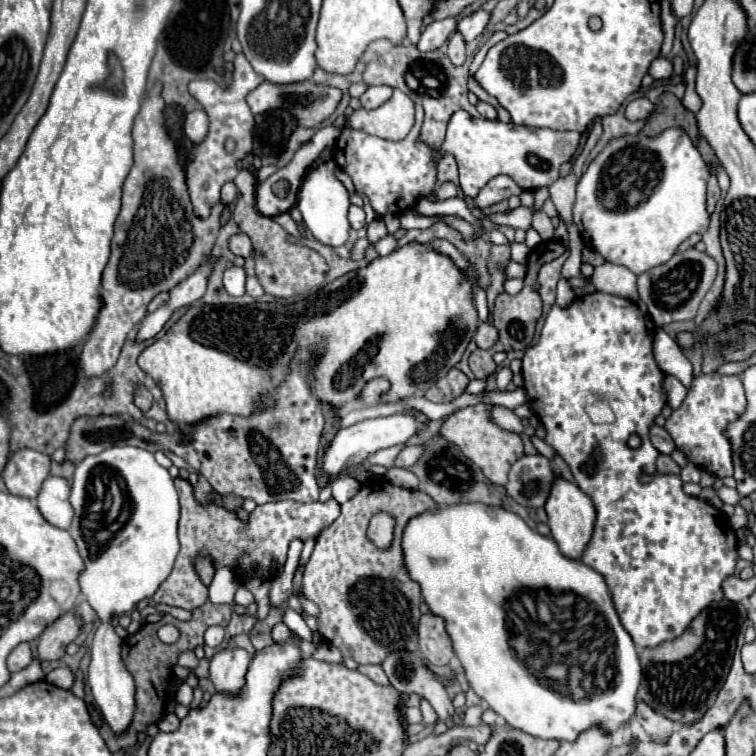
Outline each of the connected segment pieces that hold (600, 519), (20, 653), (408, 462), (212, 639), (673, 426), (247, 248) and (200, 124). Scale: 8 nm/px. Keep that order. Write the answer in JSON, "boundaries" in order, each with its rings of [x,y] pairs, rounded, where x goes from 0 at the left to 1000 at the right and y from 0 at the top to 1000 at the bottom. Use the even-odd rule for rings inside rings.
{"boundaries":[[[[784,386],[761,394],[750,407],[731,402],[710,458],[697,460],[689,476],[700,532],[724,569],[721,585],[750,611],[761,640],[784,661],[790,675],[787,701],[769,741],[800,765],[821,825],[845,857],[872,854],[874,849],[896,844],[925,807],[935,804],[946,791],[956,791],[954,772],[972,754],[978,722],[956,677],[927,659],[909,656],[898,627],[872,627],[866,619],[872,598],[858,582],[858,566],[882,526],[874,519],[880,495],[864,474],[864,434],[861,421],[848,413],[840,399]],[[771,519],[798,519],[811,537],[813,561],[784,561],[771,542]],[[835,574],[848,579],[843,595],[829,593]],[[848,627],[858,627],[864,635],[848,638]]],[[[28,849],[9,870],[9,881],[15,889],[22,889],[22,886],[30,886],[33,881],[38,881],[44,870],[44,862],[41,862],[41,852],[38,849]]],[[[541,590],[541,593],[533,593],[528,598],[528,603],[522,606],[522,616],[525,619],[541,619],[546,616],[560,601],[560,590]]],[[[276,828],[271,836],[271,852],[274,854],[290,854],[295,849],[295,841],[298,841],[295,828]]],[[[927,495],[919,497],[914,513],[898,540],[880,558],[880,569],[888,574],[893,590],[909,603],[911,611],[946,627],[948,632],[970,630],[967,614],[967,587],[956,577],[956,563],[972,556],[985,542],[985,521],[978,497],[954,495]]],[[[311,310],[303,315],[303,331],[311,336],[311,339],[332,339],[332,317],[324,312],[324,310]]],[[[269,146],[250,148],[242,161],[242,175],[253,188],[266,188],[274,180],[274,151]]]]}

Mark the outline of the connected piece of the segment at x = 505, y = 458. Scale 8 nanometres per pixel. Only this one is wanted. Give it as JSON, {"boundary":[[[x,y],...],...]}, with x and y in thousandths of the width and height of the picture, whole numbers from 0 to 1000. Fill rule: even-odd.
{"boundary":[[[626,534],[618,540],[610,540],[604,545],[599,545],[589,561],[583,563],[583,574],[597,582],[599,587],[604,587],[610,593],[610,598],[626,611],[631,614],[642,632],[657,643],[668,643],[671,640],[671,624],[673,619],[694,601],[692,598],[692,582],[687,574],[681,571],[671,571],[665,566],[660,566],[652,556],[649,556],[649,534]]]}

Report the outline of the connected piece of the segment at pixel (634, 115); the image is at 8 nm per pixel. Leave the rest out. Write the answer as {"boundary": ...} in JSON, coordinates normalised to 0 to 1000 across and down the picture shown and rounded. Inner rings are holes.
{"boundary":[[[843,130],[829,138],[827,153],[829,159],[853,159],[856,151],[861,151],[861,146],[866,146],[866,140],[856,130]]]}

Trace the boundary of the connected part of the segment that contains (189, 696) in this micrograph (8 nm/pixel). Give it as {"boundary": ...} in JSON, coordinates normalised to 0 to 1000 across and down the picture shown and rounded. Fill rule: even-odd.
{"boundary":[[[239,905],[239,910],[234,913],[234,918],[231,918],[231,923],[234,923],[234,929],[237,931],[242,931],[242,934],[253,934],[255,931],[255,910],[250,907],[250,905]]]}

